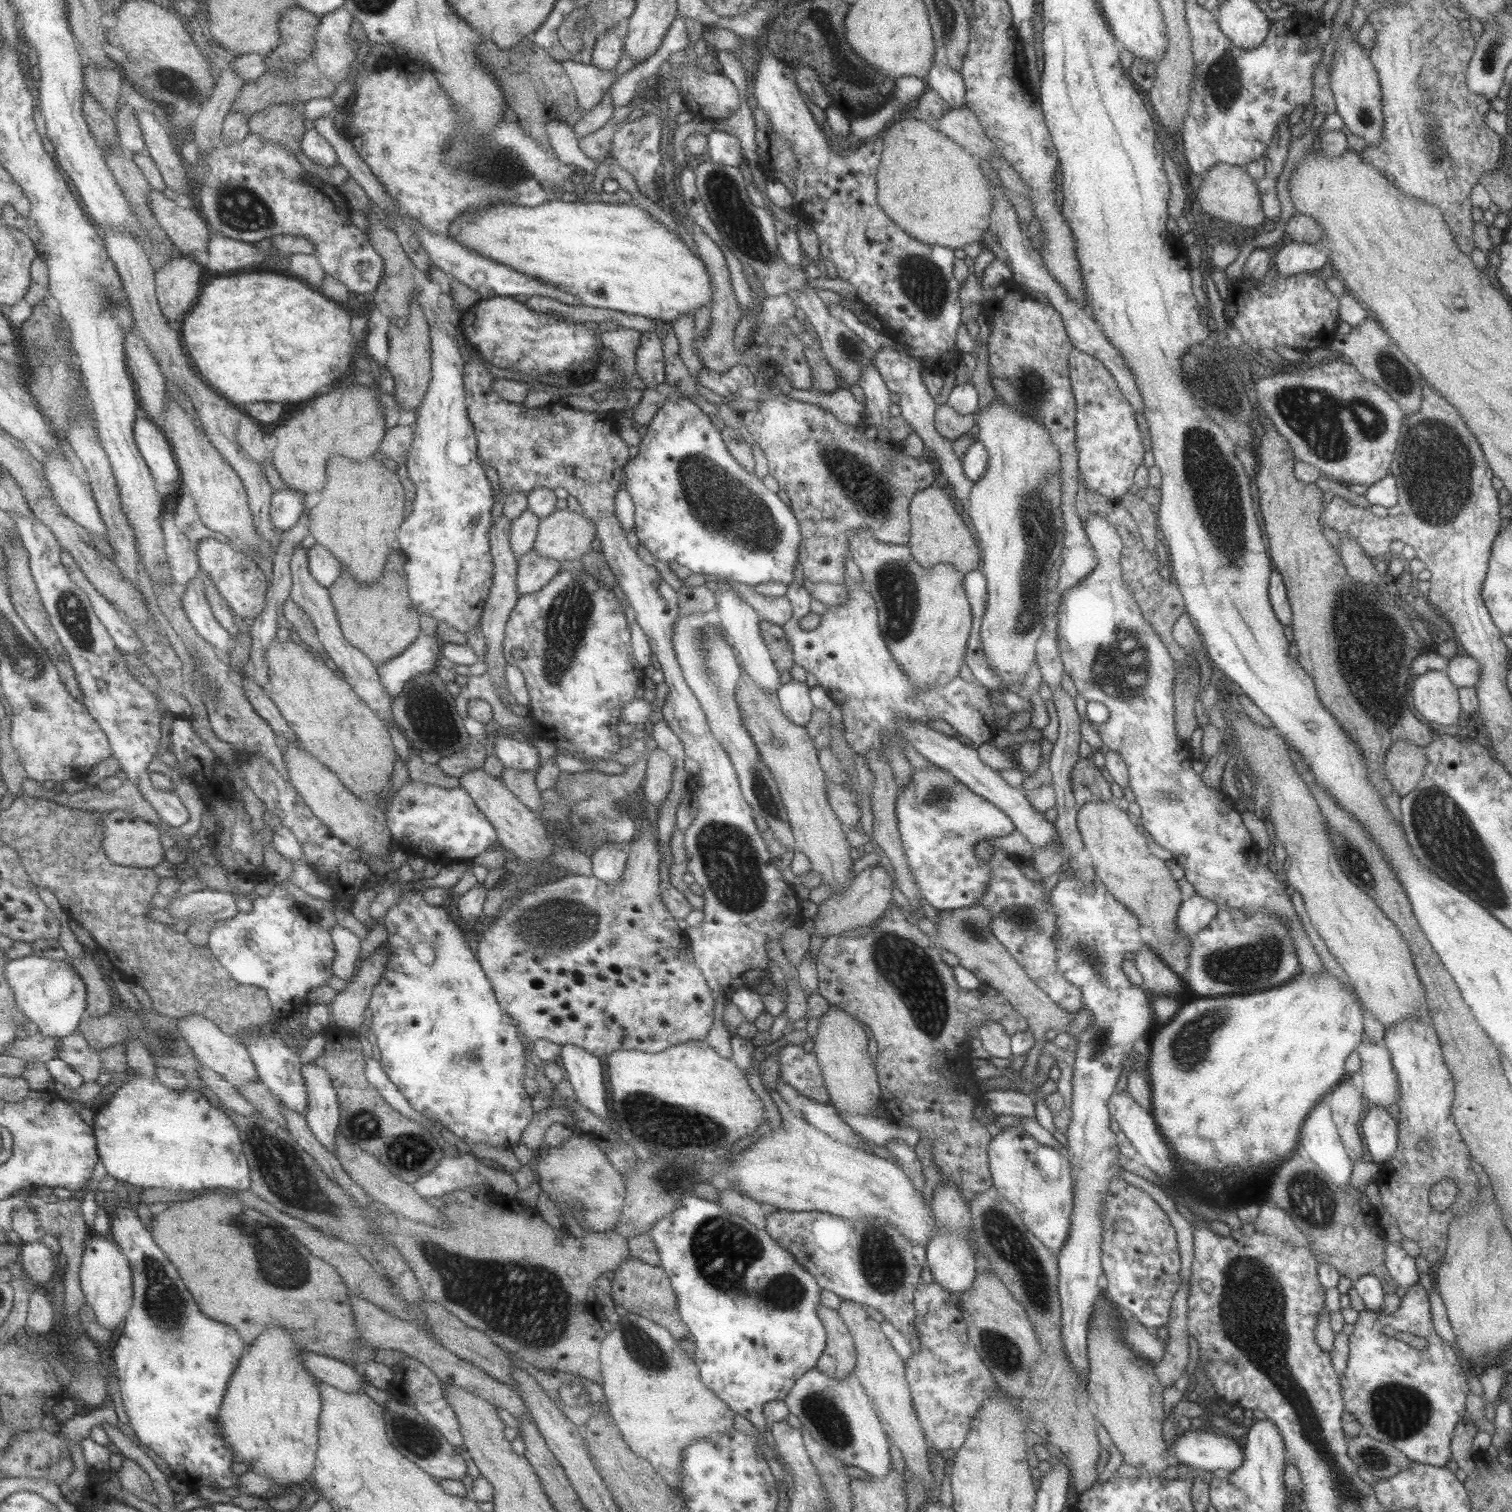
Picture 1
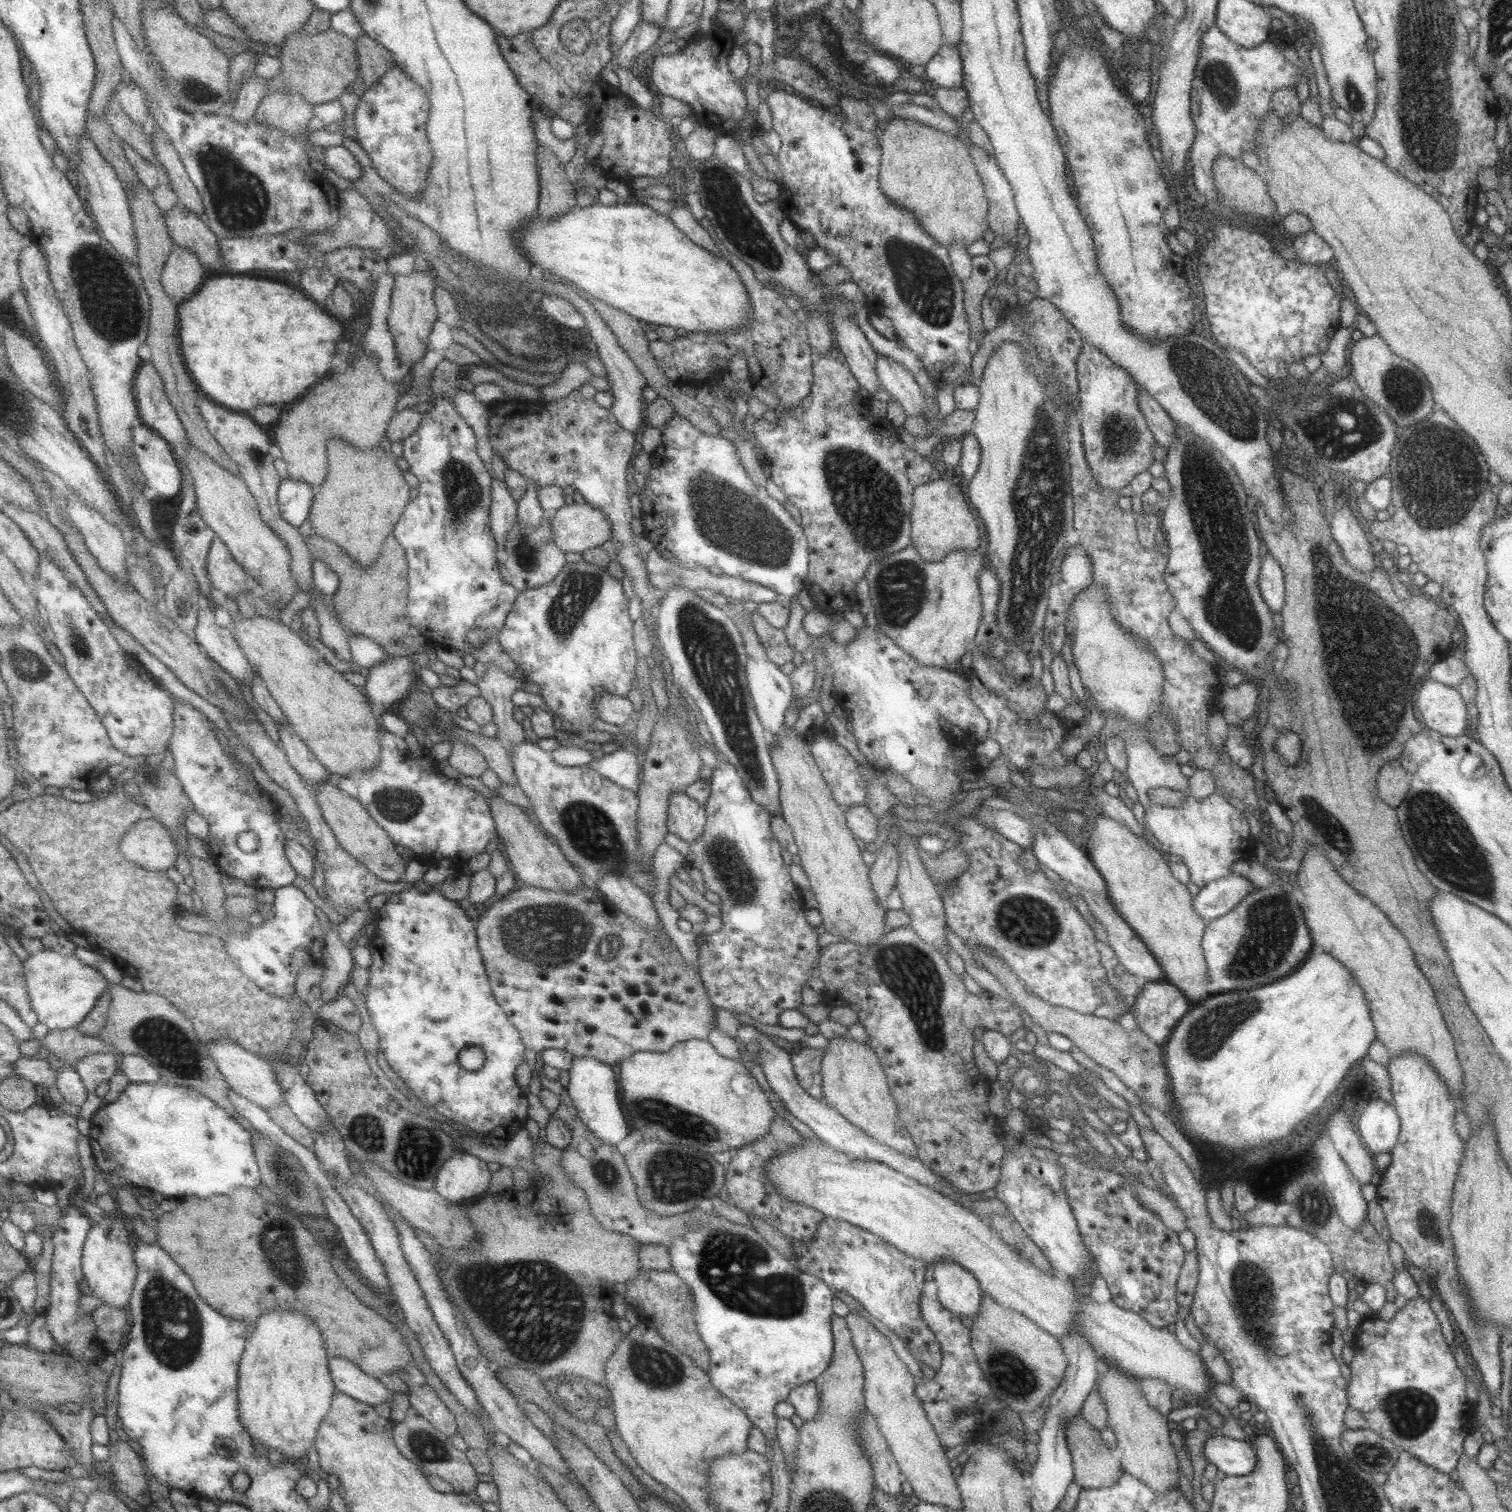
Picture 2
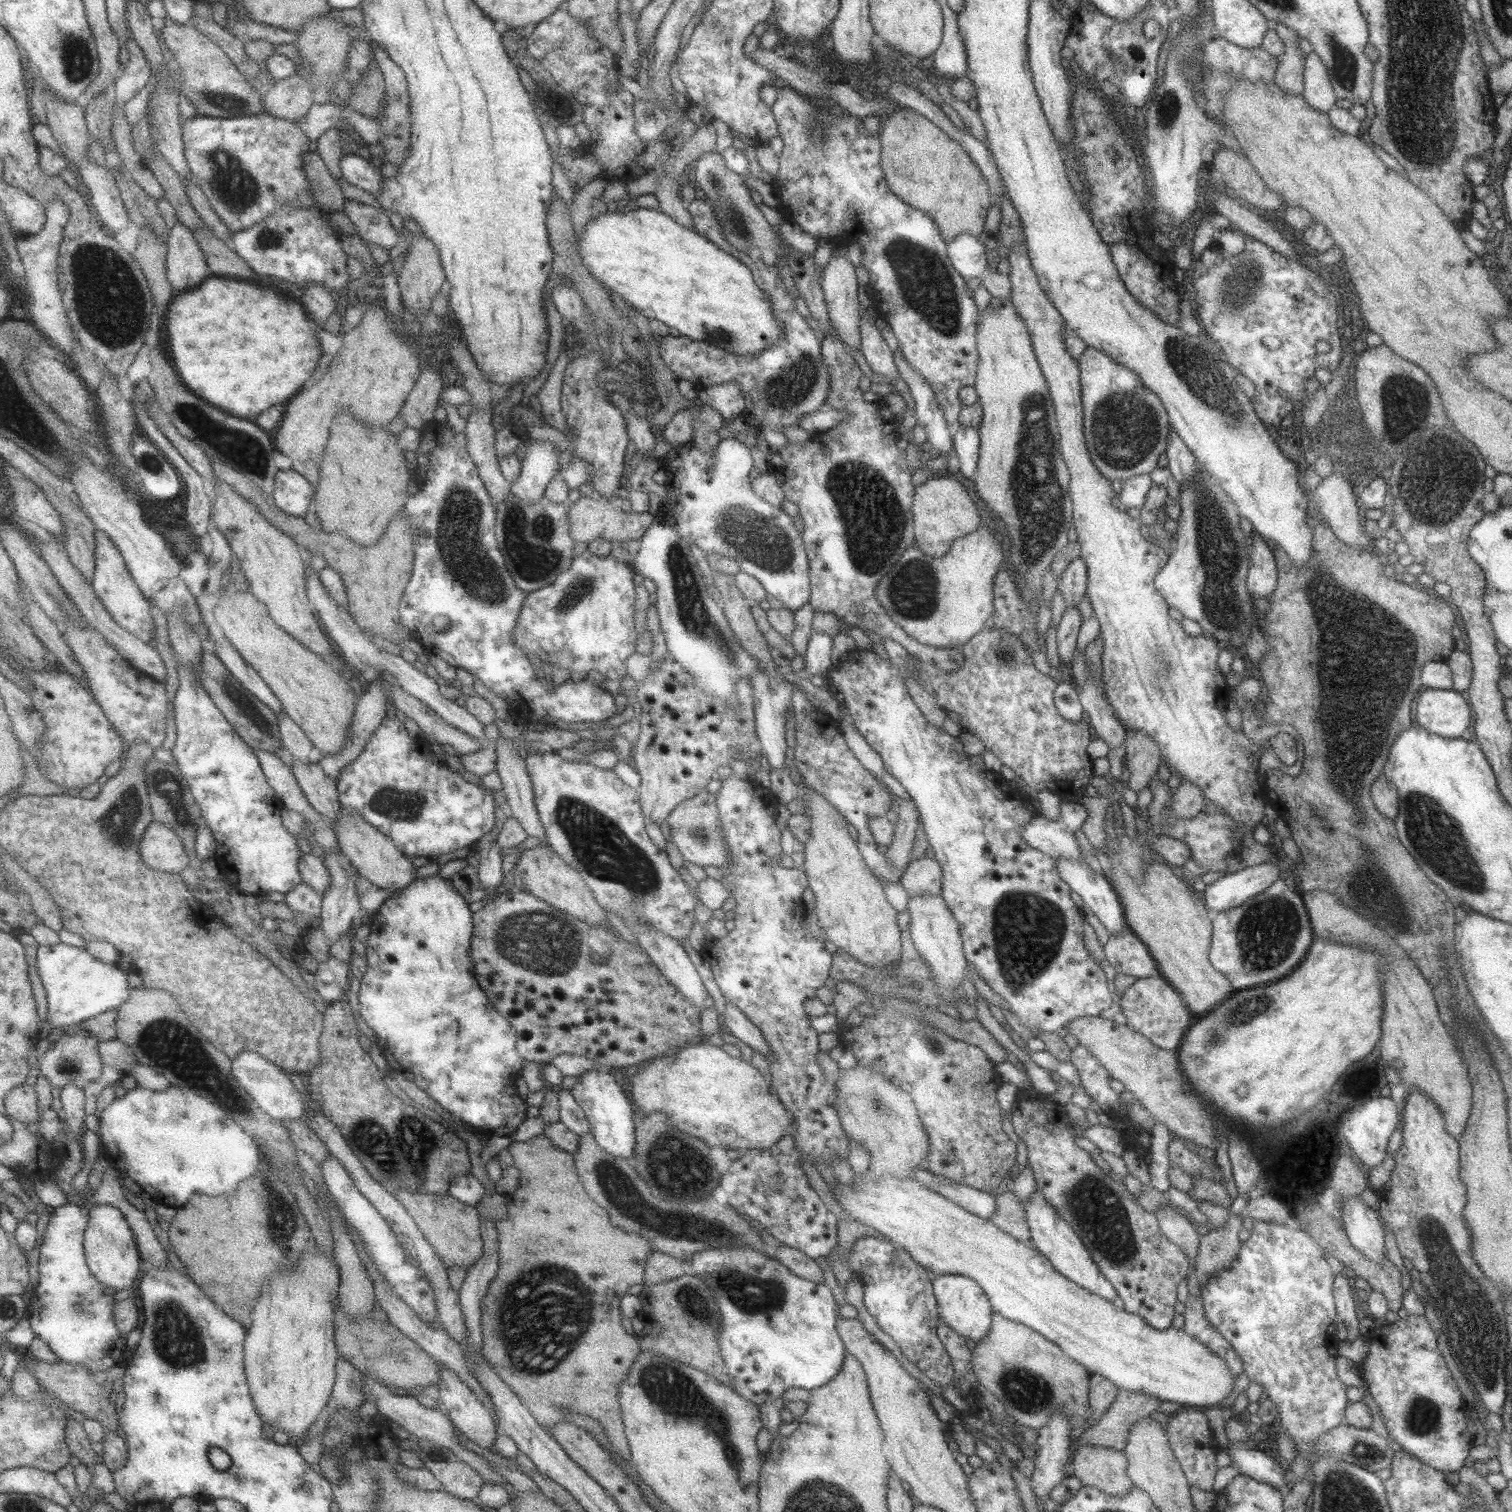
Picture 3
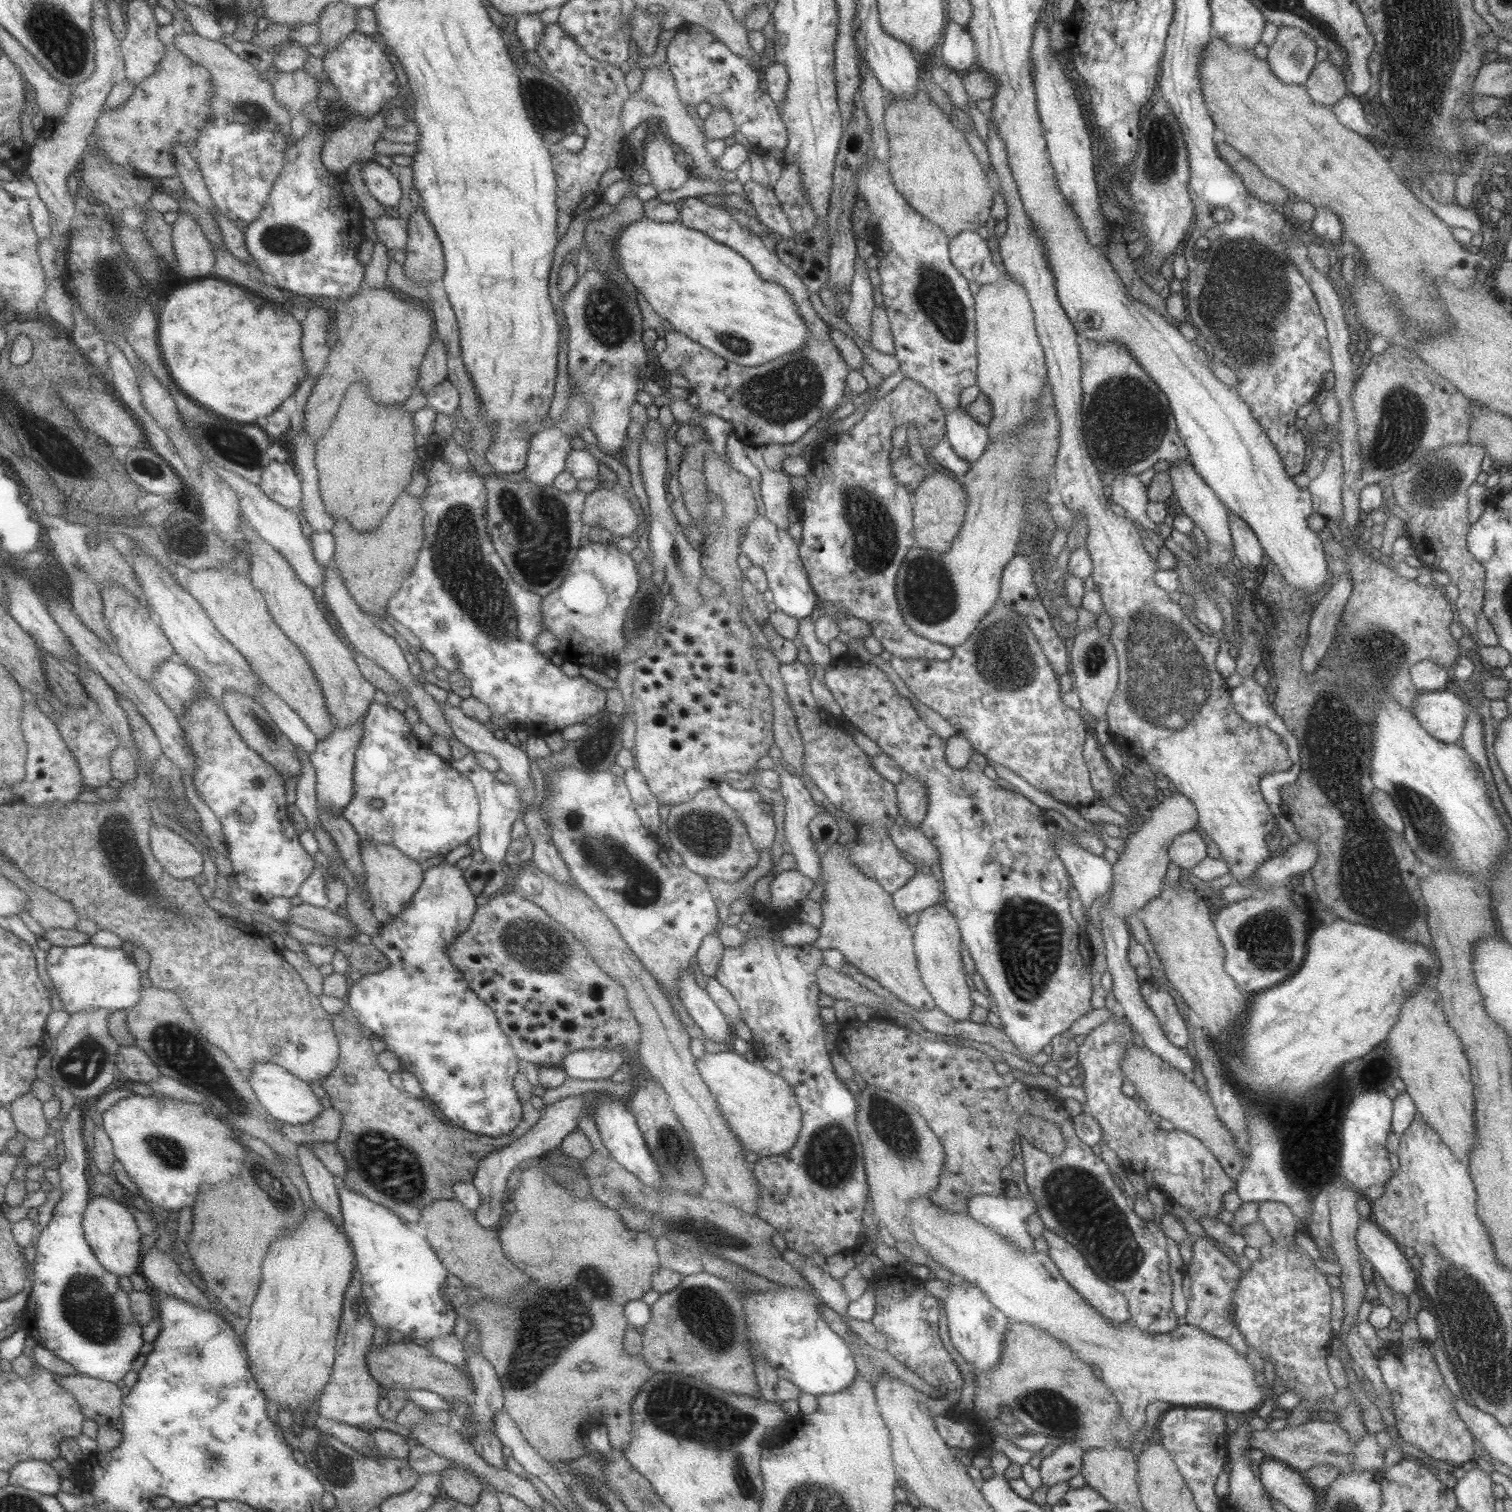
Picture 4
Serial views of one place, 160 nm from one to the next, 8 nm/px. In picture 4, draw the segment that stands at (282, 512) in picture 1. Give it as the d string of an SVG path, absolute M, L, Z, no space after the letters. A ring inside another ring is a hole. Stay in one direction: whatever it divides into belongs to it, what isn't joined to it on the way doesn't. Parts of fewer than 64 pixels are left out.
M272 461L263 471L261 489L281 506L298 510L304 500L304 485L297 467Z

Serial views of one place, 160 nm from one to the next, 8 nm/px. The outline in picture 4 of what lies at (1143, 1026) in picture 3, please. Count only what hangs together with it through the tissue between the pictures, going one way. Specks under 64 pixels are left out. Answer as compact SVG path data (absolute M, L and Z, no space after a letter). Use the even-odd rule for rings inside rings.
M1151 980L1141 983L1140 993L1149 1011L1159 1021L1165 1038L1179 1049L1185 1047L1188 1028L1183 1022L1182 1015L1177 1012L1177 1008L1169 993L1165 989L1156 987Z

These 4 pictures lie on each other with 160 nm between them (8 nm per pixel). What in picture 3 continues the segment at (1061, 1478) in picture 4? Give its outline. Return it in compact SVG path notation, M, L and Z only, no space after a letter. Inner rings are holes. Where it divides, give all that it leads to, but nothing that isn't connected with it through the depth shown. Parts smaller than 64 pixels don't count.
M1119 1389L1116 1392L1115 1400L1109 1405L1109 1408L1106 1409L1103 1416L1097 1420L1096 1425L1087 1428L1077 1439L1072 1439L1069 1445L1067 1467L1065 1467L1069 1476L1071 1476L1073 1472L1073 1454L1081 1444L1101 1446L1107 1450L1122 1452L1123 1448L1125 1448L1125 1444L1127 1444L1128 1430L1131 1428L1131 1424L1135 1424L1135 1421L1141 1420L1141 1418L1145 1418L1157 1411L1160 1402L1156 1396L1146 1395L1141 1391L1127 1392L1125 1389Z

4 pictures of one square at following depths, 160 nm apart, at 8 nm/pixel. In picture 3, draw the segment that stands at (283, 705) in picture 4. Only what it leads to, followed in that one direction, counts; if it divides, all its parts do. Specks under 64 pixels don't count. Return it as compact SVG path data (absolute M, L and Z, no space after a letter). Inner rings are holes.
M211 636L211 639L216 644L216 655L226 664L235 678L257 698L268 704L277 716L282 713L284 708L278 696L273 692L270 685L263 680L260 672L243 658L233 643L226 636L222 639Z

